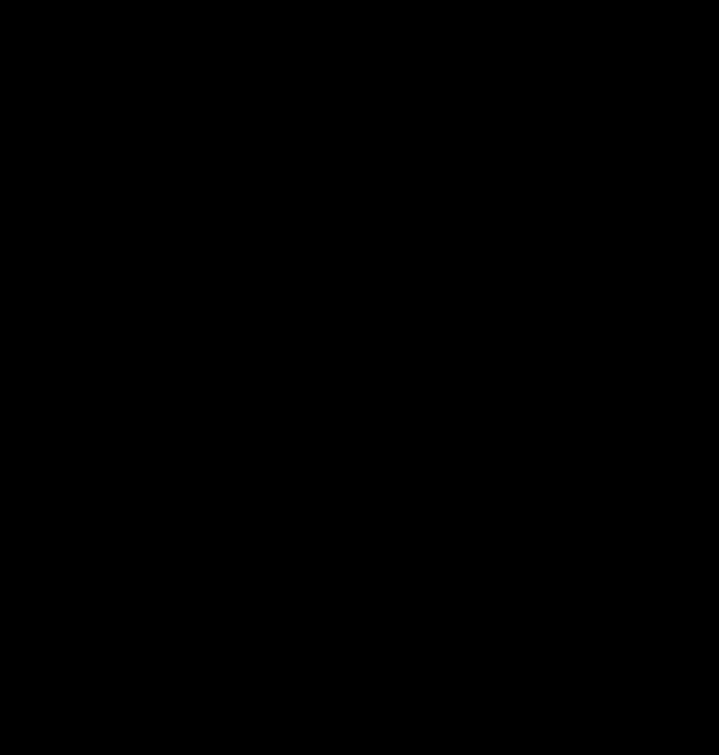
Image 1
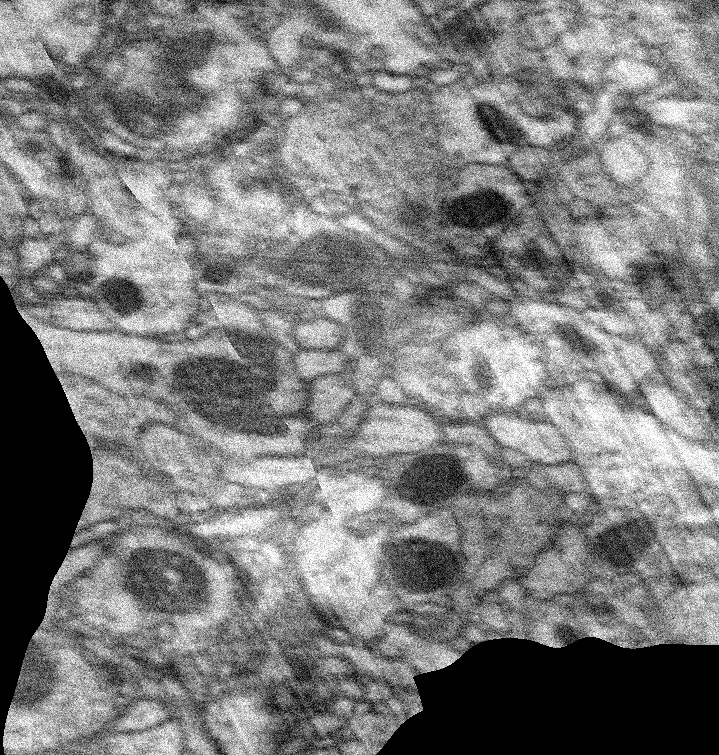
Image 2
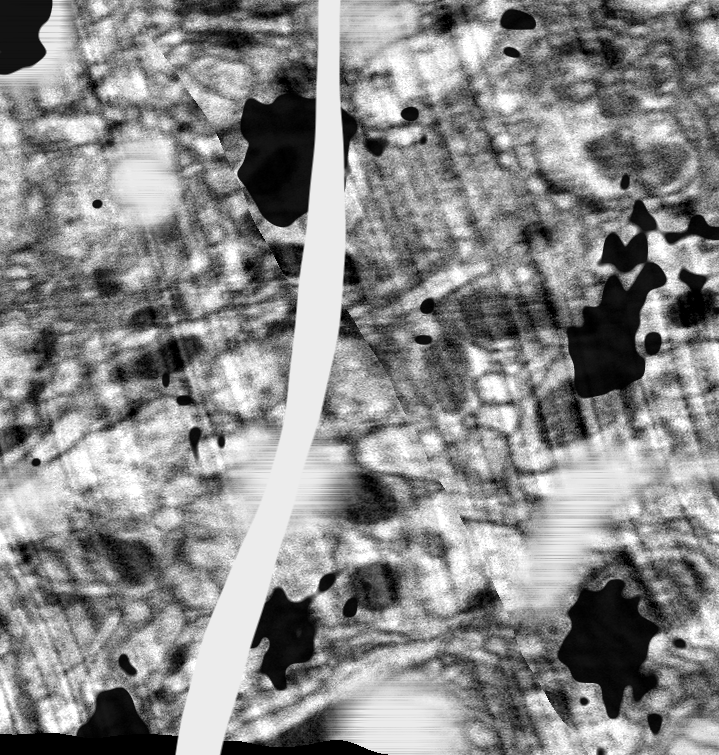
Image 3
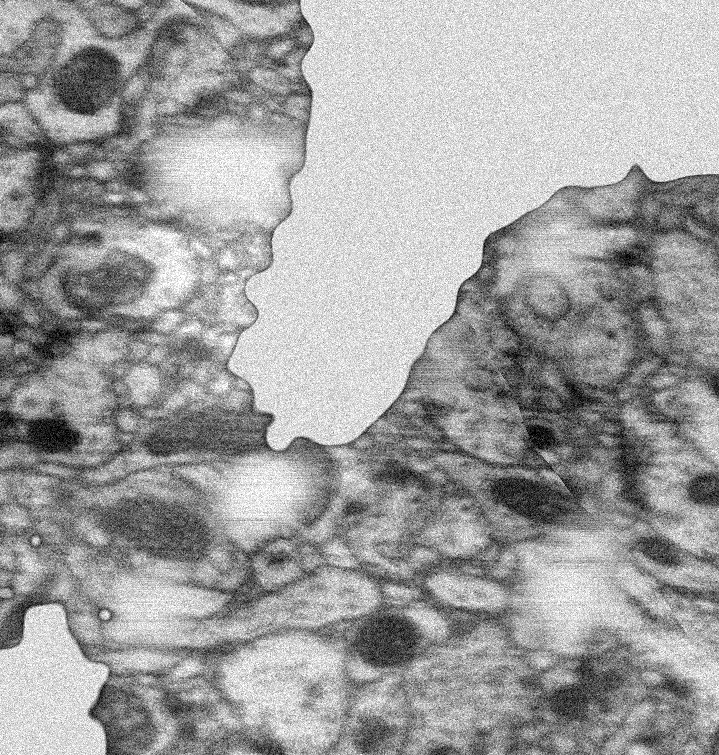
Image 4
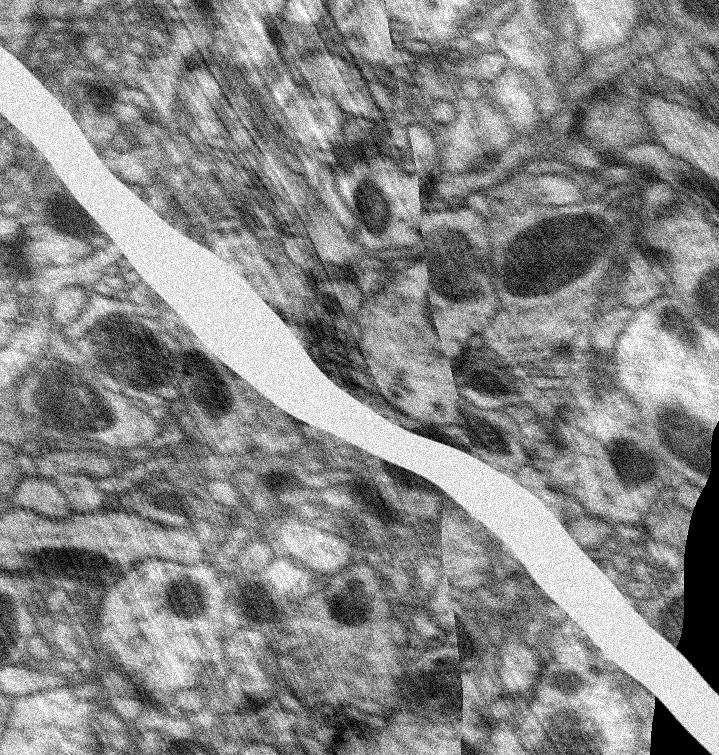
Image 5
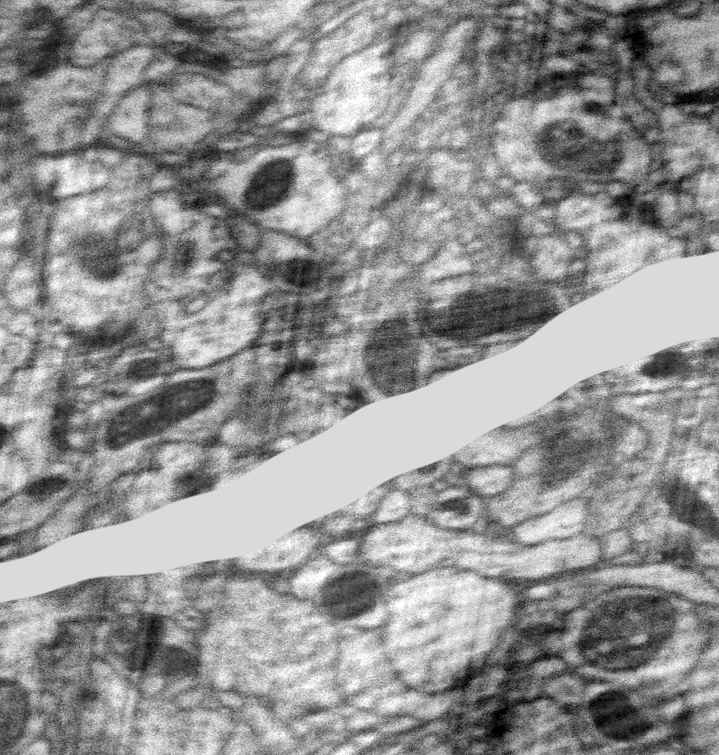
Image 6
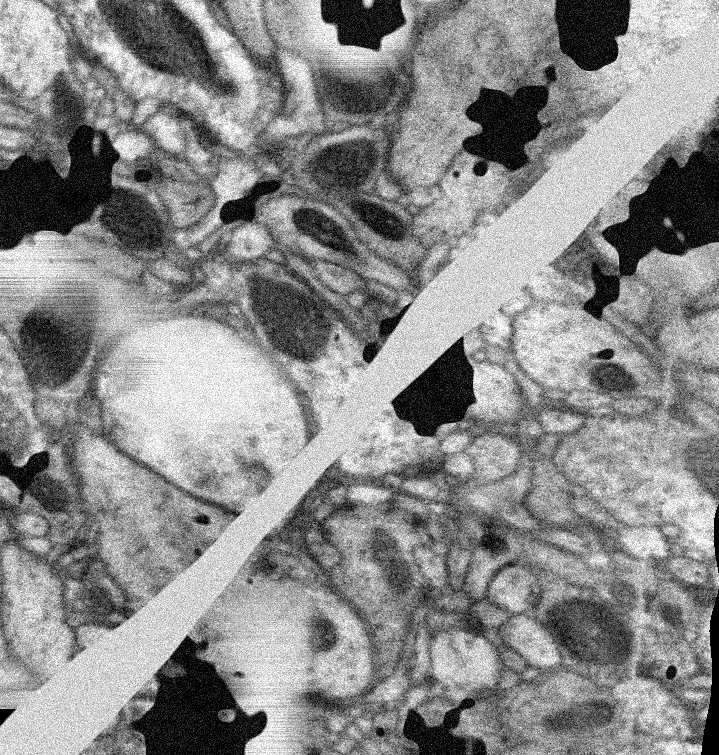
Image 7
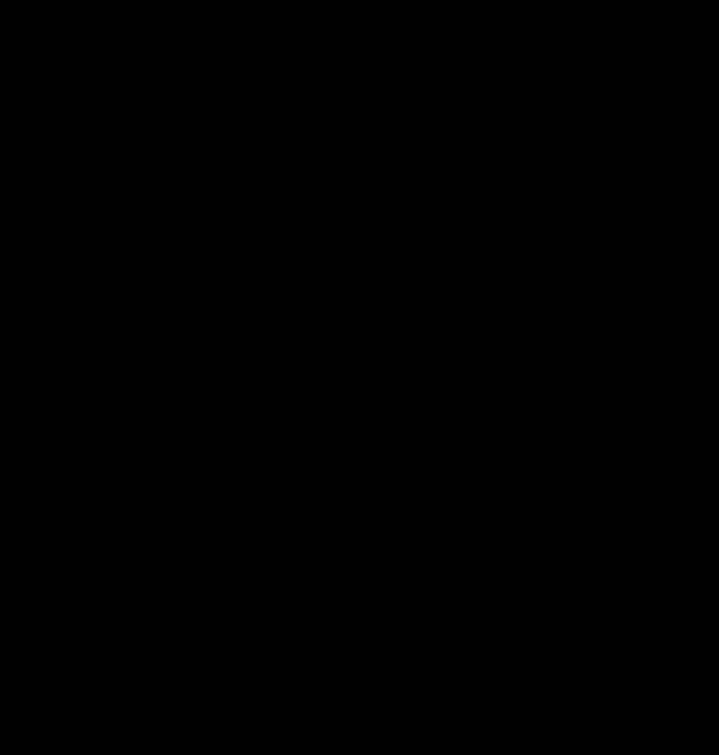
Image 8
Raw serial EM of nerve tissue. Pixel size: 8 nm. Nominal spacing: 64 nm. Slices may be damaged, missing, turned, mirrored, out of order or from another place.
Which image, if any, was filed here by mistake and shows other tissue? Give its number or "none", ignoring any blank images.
7

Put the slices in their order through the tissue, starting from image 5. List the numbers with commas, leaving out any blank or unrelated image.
5, 6, 4, 3, 2

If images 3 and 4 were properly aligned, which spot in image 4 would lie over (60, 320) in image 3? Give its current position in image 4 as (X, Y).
(622, 433)

